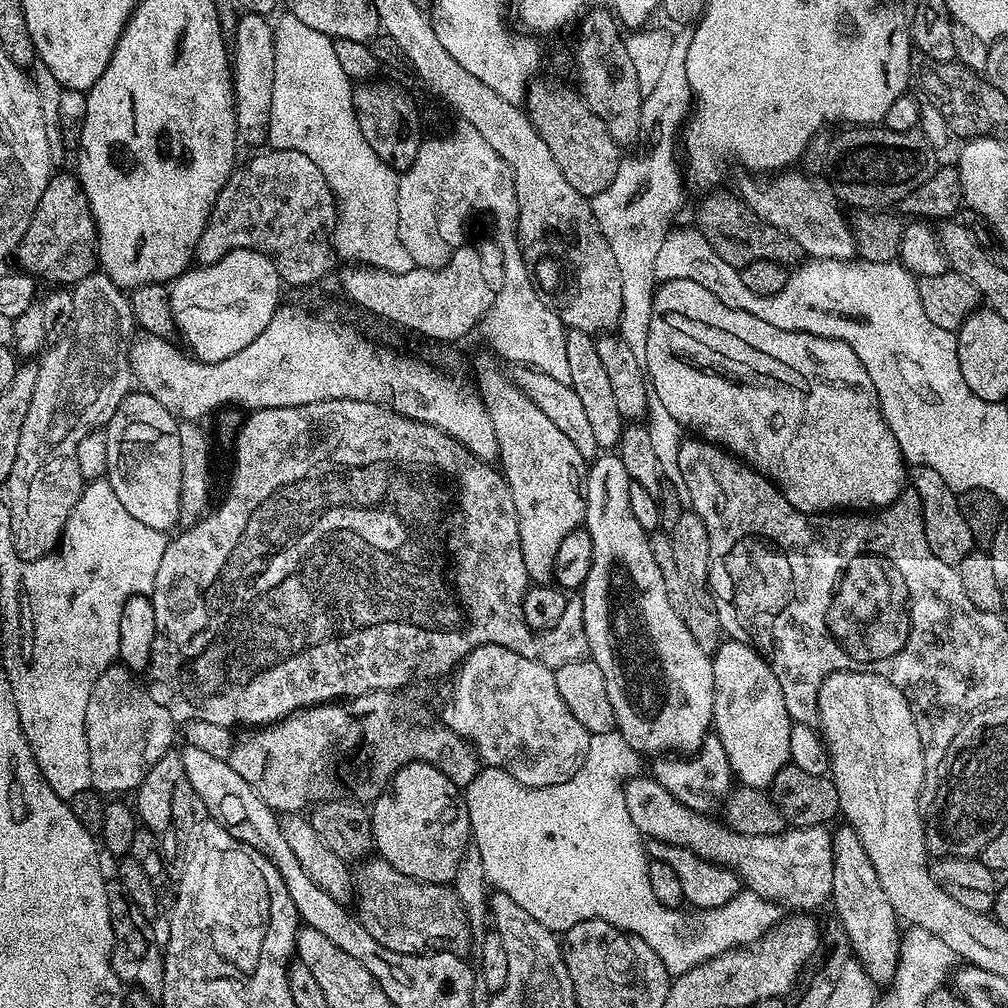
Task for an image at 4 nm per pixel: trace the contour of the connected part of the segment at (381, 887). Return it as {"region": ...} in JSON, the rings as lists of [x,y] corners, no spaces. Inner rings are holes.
{"region":[[[379,858],[367,859],[359,868],[354,876],[356,915],[382,946],[411,956],[436,952],[463,957],[468,954],[474,935],[451,885],[412,880]]]}

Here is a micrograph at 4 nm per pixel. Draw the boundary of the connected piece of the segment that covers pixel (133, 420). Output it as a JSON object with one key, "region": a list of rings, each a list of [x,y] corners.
{"region":[[[132,390],[118,406],[118,410],[114,410],[114,418],[110,418],[106,425],[106,433],[108,436],[106,478],[114,494],[118,494],[118,502],[122,502],[126,514],[142,522],[142,526],[150,526],[159,532],[167,533],[168,528],[177,527],[182,494],[182,442],[180,424],[176,417],[169,414],[166,406],[162,406],[162,402],[158,402],[158,398],[154,398],[150,393]]]}

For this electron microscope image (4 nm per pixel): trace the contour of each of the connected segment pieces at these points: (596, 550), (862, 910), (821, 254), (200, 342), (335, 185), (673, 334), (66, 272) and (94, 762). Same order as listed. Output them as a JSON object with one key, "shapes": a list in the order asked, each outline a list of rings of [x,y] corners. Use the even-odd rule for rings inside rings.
{"shapes":[[[[600,454],[591,461],[584,481],[584,522],[588,529],[590,542],[593,543],[593,558],[590,562],[590,574],[586,574],[586,582],[582,589],[584,602],[584,621],[586,622],[586,638],[590,659],[602,670],[602,678],[606,678],[606,694],[610,698],[610,706],[614,706],[616,727],[624,735],[626,742],[641,754],[656,752],[655,754],[691,754],[700,749],[704,737],[709,735],[712,728],[712,711],[714,710],[714,670],[712,656],[686,630],[686,622],[678,611],[677,605],[666,594],[666,582],[662,582],[662,570],[658,570],[658,562],[654,562],[654,554],[650,554],[649,533],[638,526],[634,514],[630,511],[630,486],[632,480],[626,474],[626,466],[622,466],[619,455]]],[[[846,822],[840,829],[832,832],[833,844],[833,890],[831,906],[836,907],[836,916],[840,919],[842,935],[847,938],[850,952],[860,961],[861,968],[870,974],[877,986],[888,986],[895,978],[899,964],[902,924],[896,915],[894,906],[890,906],[886,894],[882,891],[882,882],[874,874],[870,858],[866,858],[866,849],[862,847],[862,838]]],[[[784,170],[773,175],[769,184],[755,188],[748,184],[742,191],[742,199],[753,212],[770,226],[782,230],[793,240],[805,257],[813,260],[851,260],[856,256],[856,237],[853,229],[844,221],[842,205],[836,199],[827,179],[813,178],[803,171]]],[[[245,248],[234,250],[213,264],[189,267],[187,272],[171,281],[168,305],[172,307],[172,323],[175,331],[181,332],[185,342],[192,347],[190,352],[195,359],[202,364],[217,364],[238,354],[238,350],[246,350],[246,346],[250,346],[250,342],[254,342],[254,338],[258,338],[258,334],[270,326],[270,318],[274,318],[282,304],[280,288],[280,271],[271,258]]],[[[289,14],[282,15],[280,21],[275,21],[272,29],[272,37],[274,38],[274,95],[270,98],[270,134],[268,135],[268,144],[272,148],[281,148],[282,150],[298,150],[298,154],[306,154],[306,158],[310,158],[310,162],[314,162],[314,166],[318,166],[318,170],[322,170],[322,174],[326,178],[326,182],[332,188],[332,193],[336,195],[336,229],[332,235],[333,247],[340,248],[346,252],[352,252],[352,260],[357,265],[363,265],[364,256],[378,256],[382,250],[392,248],[392,242],[368,242],[368,238],[400,238],[398,234],[398,182],[399,175],[390,166],[386,166],[386,162],[382,162],[382,158],[378,158],[378,154],[374,154],[374,150],[370,150],[370,142],[366,142],[366,138],[362,138],[362,130],[358,130],[358,122],[356,121],[356,111],[354,110],[354,102],[352,101],[352,93],[354,91],[353,81],[349,80],[342,66],[338,63],[338,54],[334,54],[334,40],[326,34],[319,33],[313,27],[306,26],[300,22],[298,18]]],[[[665,280],[656,289],[652,298],[650,314],[650,334],[646,338],[646,358],[643,360],[647,379],[655,399],[670,410],[670,415],[680,423],[681,428],[696,428],[695,435],[732,453],[744,461],[749,468],[761,472],[767,480],[779,488],[780,492],[799,512],[824,514],[829,510],[879,510],[888,507],[900,497],[906,487],[906,461],[894,434],[889,430],[880,412],[878,394],[874,390],[874,382],[870,382],[870,374],[866,374],[866,366],[858,362],[858,354],[850,350],[850,346],[841,340],[822,338],[805,332],[778,330],[778,326],[770,326],[770,322],[762,322],[762,318],[754,318],[754,314],[743,312],[737,308],[728,308],[706,286],[689,280]]],[[[57,171],[46,182],[46,190],[42,190],[36,213],[14,257],[27,275],[49,280],[52,286],[73,286],[98,268],[100,239],[94,214],[79,175],[69,172]]],[[[117,662],[96,679],[90,702],[86,706],[86,738],[90,746],[92,788],[101,794],[131,793],[150,774],[150,766],[173,747],[177,721],[150,698],[147,687]]]]}

